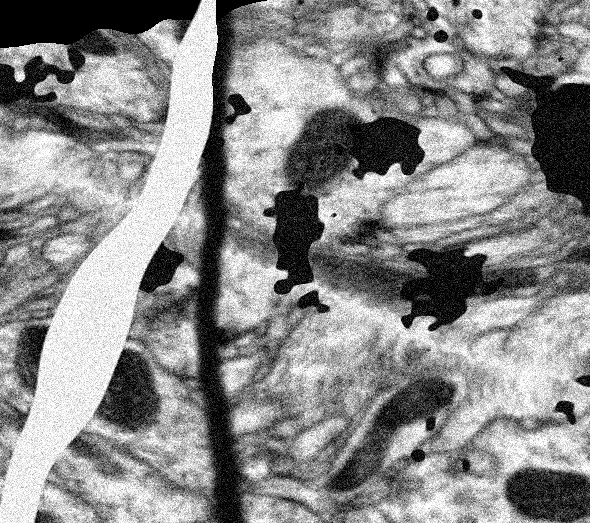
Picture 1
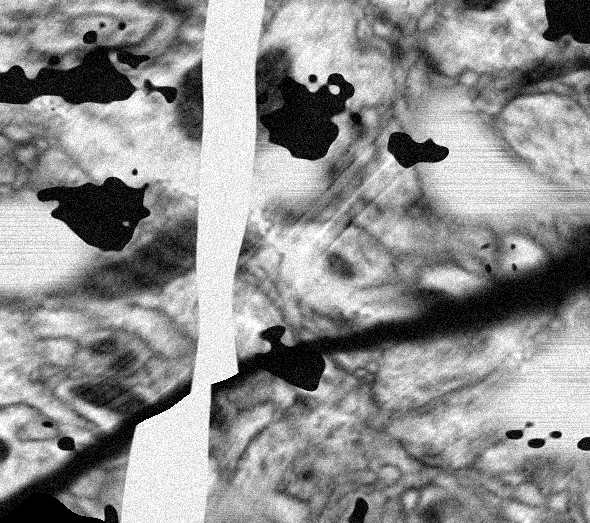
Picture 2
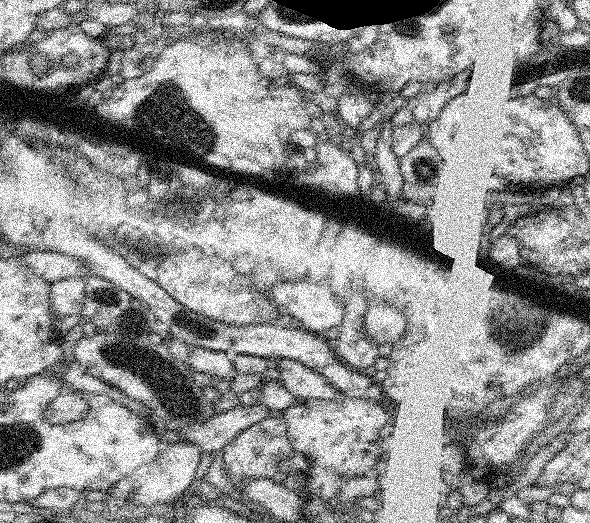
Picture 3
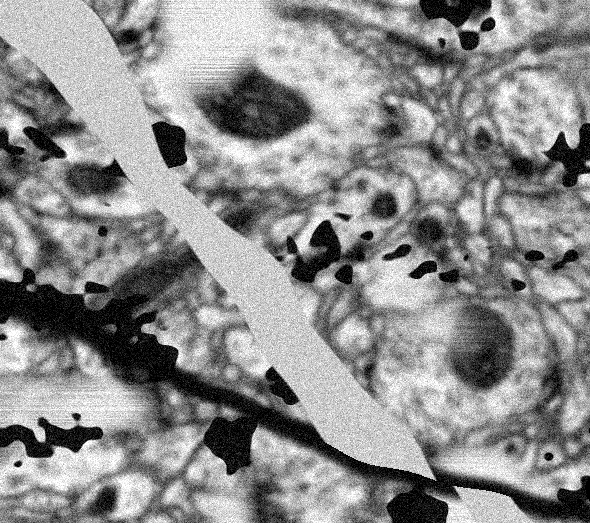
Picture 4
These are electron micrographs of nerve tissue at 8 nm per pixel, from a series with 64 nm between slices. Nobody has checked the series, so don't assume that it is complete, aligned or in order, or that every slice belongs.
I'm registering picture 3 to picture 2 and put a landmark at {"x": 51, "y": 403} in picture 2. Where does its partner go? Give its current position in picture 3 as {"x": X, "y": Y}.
{"x": 74, "y": 368}

